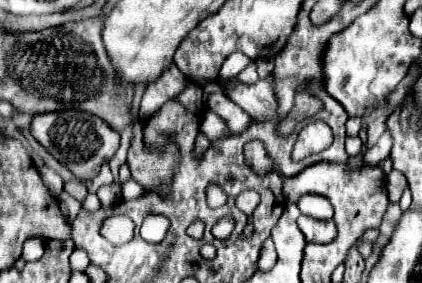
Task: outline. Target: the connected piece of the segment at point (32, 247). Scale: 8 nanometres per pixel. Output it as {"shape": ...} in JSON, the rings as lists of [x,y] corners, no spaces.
{"shape":[[[29,239],[25,245],[23,245],[23,259],[27,261],[27,263],[31,263],[31,261],[39,261],[41,257],[43,257],[43,253],[45,253],[45,239]]]}

